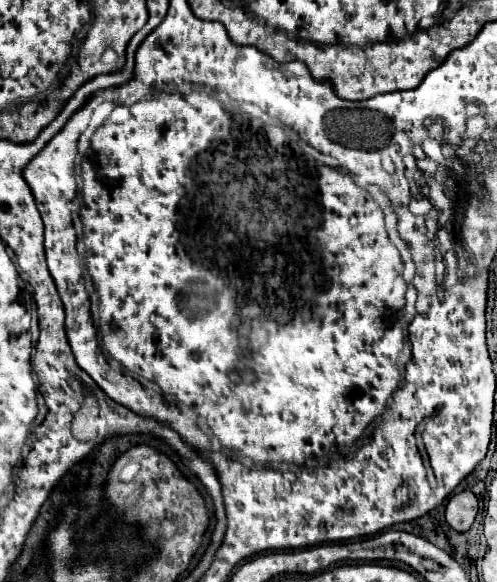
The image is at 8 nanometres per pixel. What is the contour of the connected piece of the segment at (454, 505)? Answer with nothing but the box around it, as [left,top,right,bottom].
[445,490,479,532]

